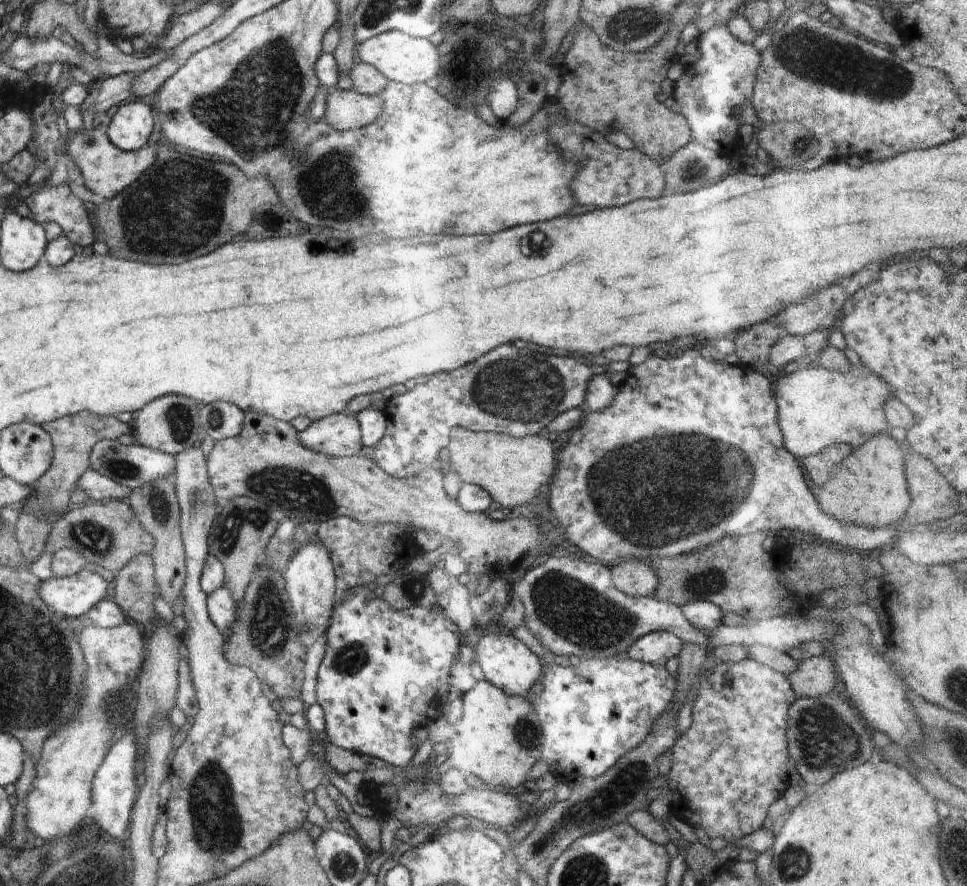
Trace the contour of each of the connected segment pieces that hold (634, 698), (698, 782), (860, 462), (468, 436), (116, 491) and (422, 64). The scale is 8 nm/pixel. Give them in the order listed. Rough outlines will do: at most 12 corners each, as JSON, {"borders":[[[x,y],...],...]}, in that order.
{"borders":[[[626,657],[545,665],[540,760],[596,778],[672,708],[677,676]],[[785,675],[700,676],[670,748],[672,815],[710,839],[769,825],[789,785]],[[876,434],[820,486],[850,526],[888,526],[911,505],[901,438]],[[459,427],[450,470],[506,508],[556,472],[554,442]],[[90,469],[78,480],[88,498],[125,500],[131,489]],[[386,31],[357,44],[356,59],[408,86],[440,70],[427,38]]]}

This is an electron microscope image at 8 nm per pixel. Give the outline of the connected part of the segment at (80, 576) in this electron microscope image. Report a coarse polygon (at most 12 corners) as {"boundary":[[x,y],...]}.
{"boundary":[[86,569],[38,586],[42,602],[66,618],[106,598],[108,582]]}

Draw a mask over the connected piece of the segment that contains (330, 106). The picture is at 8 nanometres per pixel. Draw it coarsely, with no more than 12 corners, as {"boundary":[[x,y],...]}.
{"boundary":[[333,88],[325,120],[338,131],[368,127],[383,112],[379,95]]}

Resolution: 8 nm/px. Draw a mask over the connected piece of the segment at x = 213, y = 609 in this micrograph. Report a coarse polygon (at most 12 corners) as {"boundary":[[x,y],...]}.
{"boundary":[[226,586],[207,595],[212,624],[222,633],[235,626],[239,605]]}

